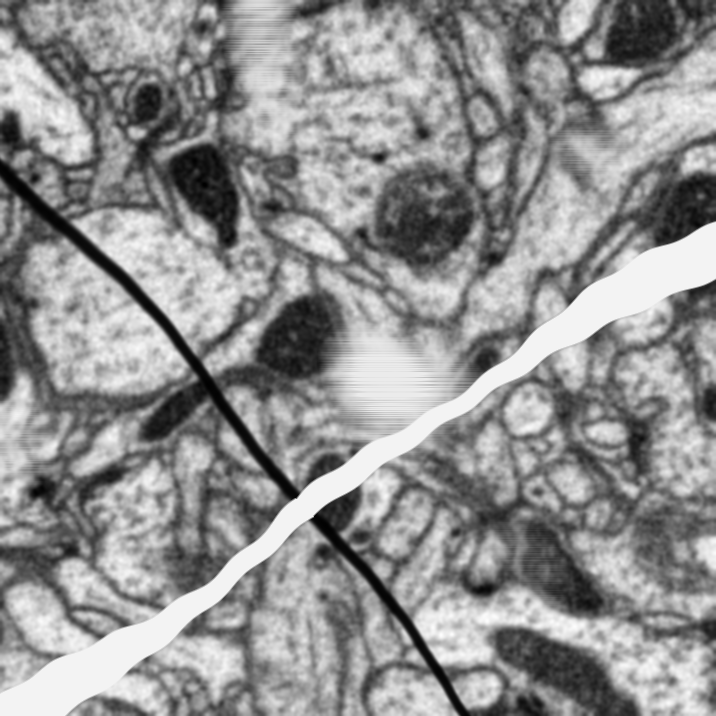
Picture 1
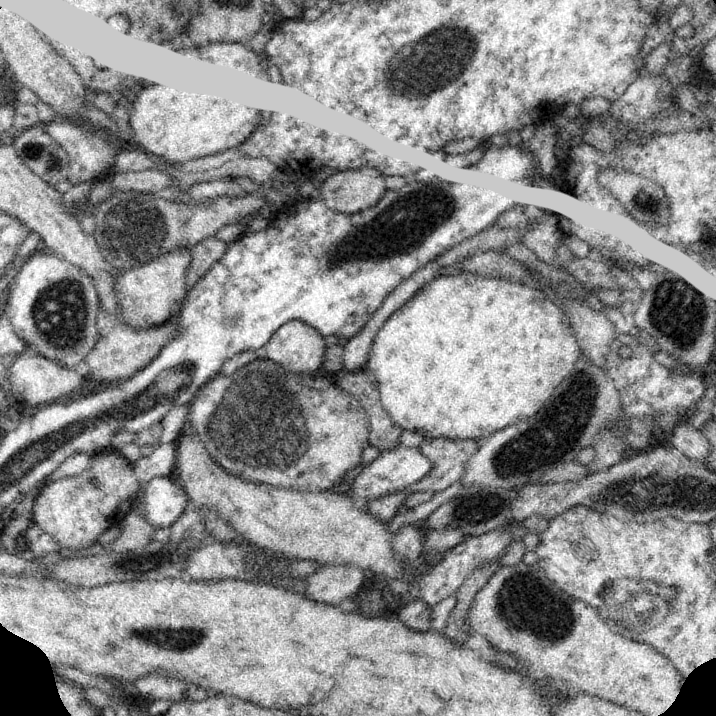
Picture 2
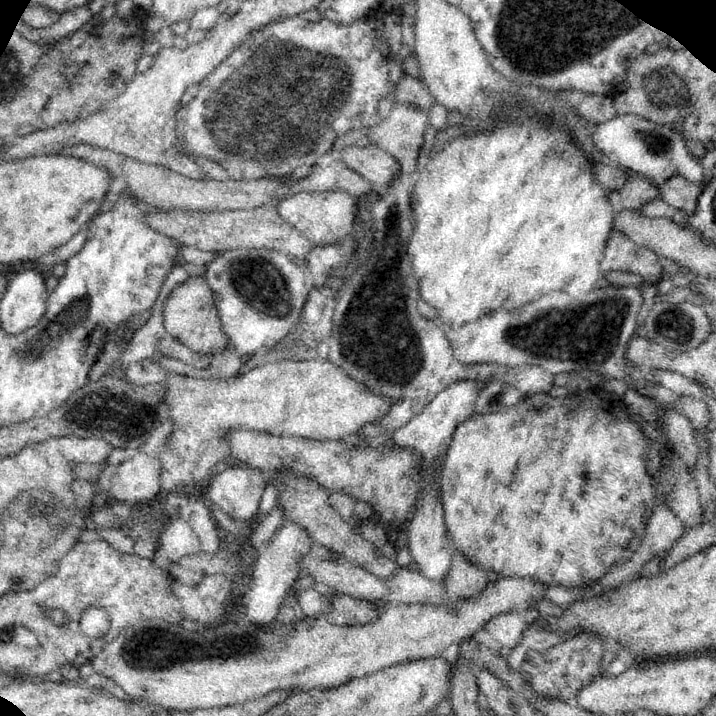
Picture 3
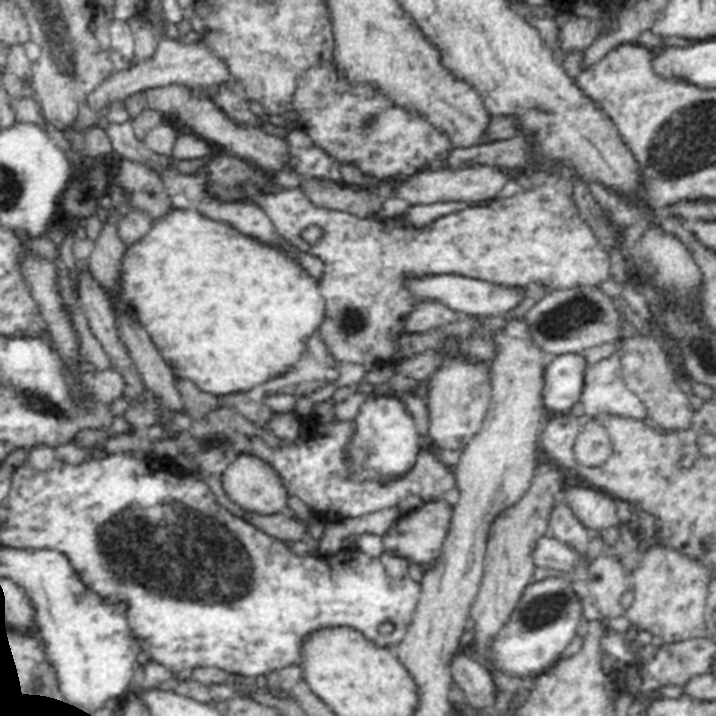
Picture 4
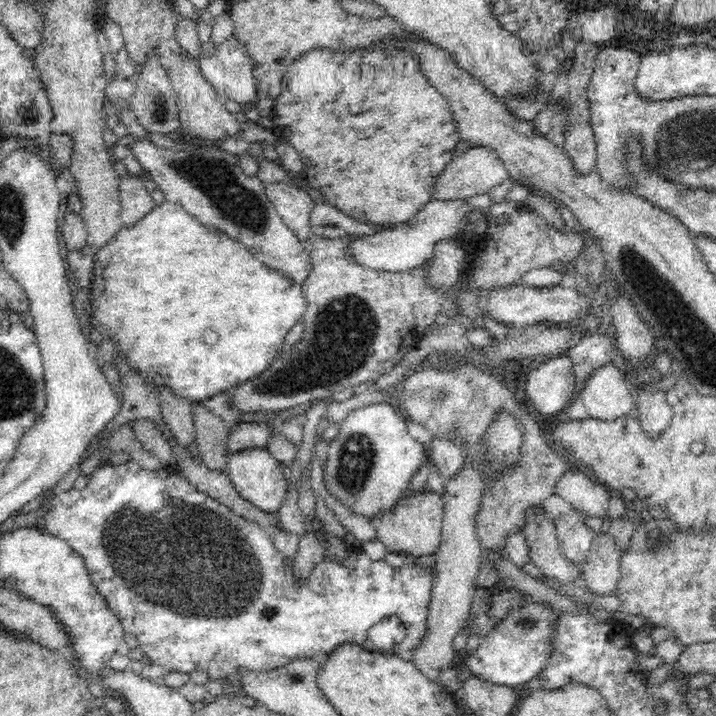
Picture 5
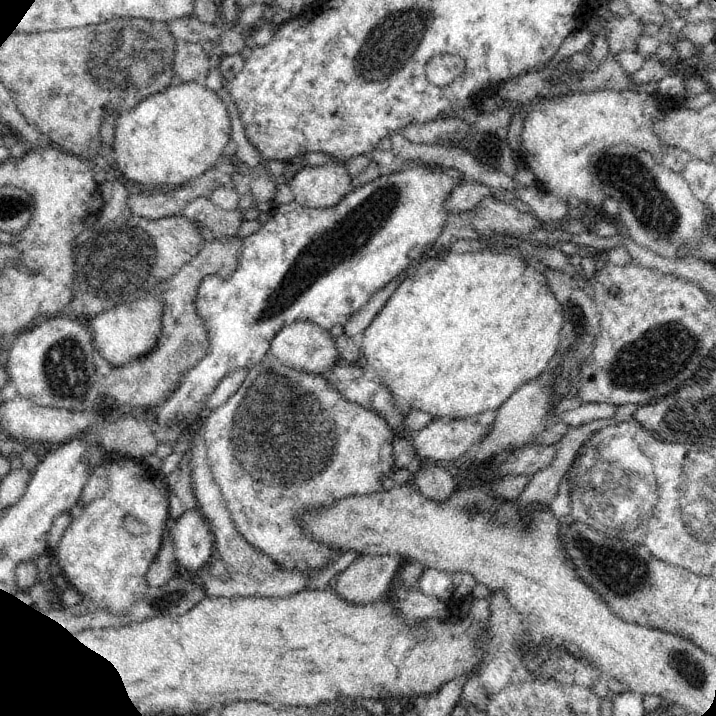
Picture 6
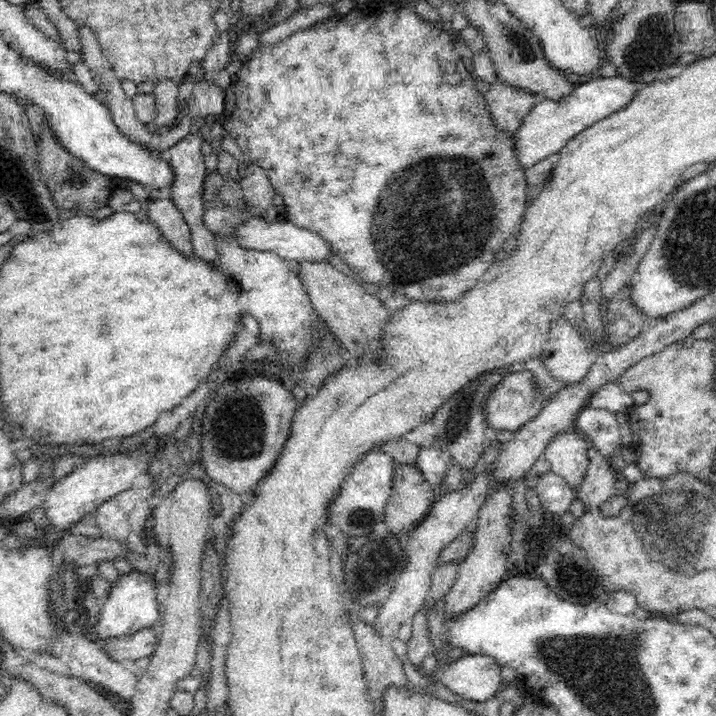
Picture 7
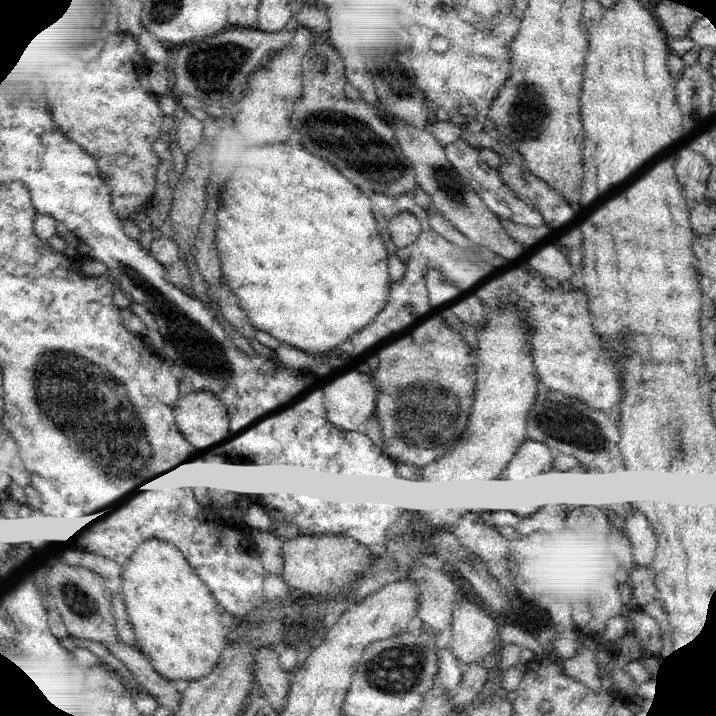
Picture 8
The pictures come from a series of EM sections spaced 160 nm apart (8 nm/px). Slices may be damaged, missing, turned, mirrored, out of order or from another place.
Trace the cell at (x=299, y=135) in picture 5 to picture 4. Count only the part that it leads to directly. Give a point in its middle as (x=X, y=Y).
(x=399, y=141)

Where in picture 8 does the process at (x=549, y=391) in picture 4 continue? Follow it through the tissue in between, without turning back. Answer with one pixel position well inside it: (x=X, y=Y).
(x=533, y=461)

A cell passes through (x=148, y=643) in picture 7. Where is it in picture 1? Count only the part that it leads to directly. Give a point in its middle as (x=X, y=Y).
(x=95, y=621)

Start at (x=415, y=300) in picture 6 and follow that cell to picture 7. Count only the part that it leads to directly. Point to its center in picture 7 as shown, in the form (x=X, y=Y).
(x=101, y=326)

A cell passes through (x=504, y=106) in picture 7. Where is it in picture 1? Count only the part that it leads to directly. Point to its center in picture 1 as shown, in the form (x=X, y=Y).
(x=485, y=121)

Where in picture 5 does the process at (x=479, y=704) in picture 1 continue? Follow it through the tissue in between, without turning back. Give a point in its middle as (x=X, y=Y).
(x=519, y=649)

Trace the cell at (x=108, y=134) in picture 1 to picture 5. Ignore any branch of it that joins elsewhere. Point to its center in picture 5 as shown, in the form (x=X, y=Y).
(x=136, y=202)

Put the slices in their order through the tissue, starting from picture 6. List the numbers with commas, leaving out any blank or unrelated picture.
6, 2, 8, 4, 5, 3, 1, 7

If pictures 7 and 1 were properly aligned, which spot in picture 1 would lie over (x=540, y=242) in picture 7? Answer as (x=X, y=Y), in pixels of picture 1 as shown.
(x=527, y=233)

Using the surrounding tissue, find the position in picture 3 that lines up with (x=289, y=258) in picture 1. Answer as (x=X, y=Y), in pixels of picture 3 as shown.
(x=455, y=358)

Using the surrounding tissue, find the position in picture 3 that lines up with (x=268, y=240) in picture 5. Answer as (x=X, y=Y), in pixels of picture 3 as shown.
(x=506, y=346)

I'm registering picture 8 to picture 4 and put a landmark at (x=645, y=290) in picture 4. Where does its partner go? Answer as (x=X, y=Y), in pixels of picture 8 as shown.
(x=629, y=431)

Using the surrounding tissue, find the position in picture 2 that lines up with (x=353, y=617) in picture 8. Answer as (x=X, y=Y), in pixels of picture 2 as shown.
(x=122, y=276)

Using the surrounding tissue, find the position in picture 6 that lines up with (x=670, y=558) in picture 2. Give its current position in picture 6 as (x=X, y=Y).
(x=705, y=486)

